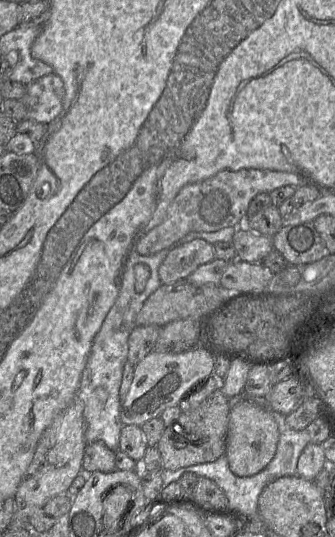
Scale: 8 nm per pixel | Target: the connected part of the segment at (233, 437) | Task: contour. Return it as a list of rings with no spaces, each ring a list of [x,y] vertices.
[[[233,397],[230,399],[229,423],[227,429],[227,444],[225,456],[227,457],[230,470],[238,477],[250,477],[263,470],[273,459],[279,441],[278,425],[271,416],[270,408],[263,408],[259,404],[253,403],[246,397]]]

